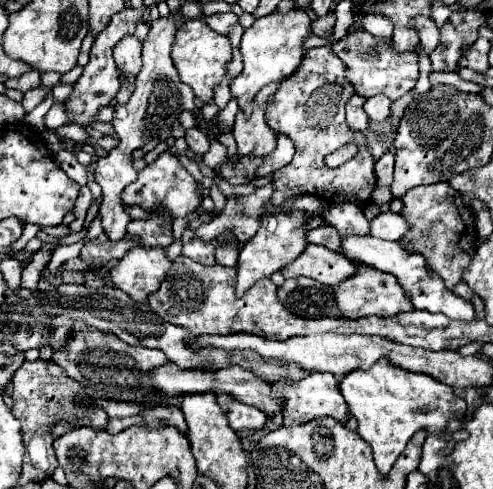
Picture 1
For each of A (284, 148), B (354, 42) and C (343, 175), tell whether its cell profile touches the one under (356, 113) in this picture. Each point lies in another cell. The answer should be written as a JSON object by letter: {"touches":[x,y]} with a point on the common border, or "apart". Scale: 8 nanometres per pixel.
{"A":"apart","B":{"touches":[360,95]},"C":{"touches":[345,117]}}

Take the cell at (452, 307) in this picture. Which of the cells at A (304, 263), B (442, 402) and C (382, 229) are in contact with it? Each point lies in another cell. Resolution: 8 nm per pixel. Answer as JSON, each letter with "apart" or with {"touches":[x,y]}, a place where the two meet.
{"A":{"touches":[348,257]},"B":"apart","C":{"touches":[382,238]}}

